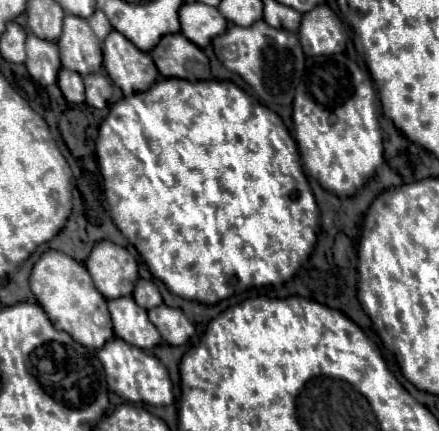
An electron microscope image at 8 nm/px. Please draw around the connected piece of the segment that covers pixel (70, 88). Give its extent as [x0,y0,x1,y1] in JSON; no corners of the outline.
[57,68,85,104]

